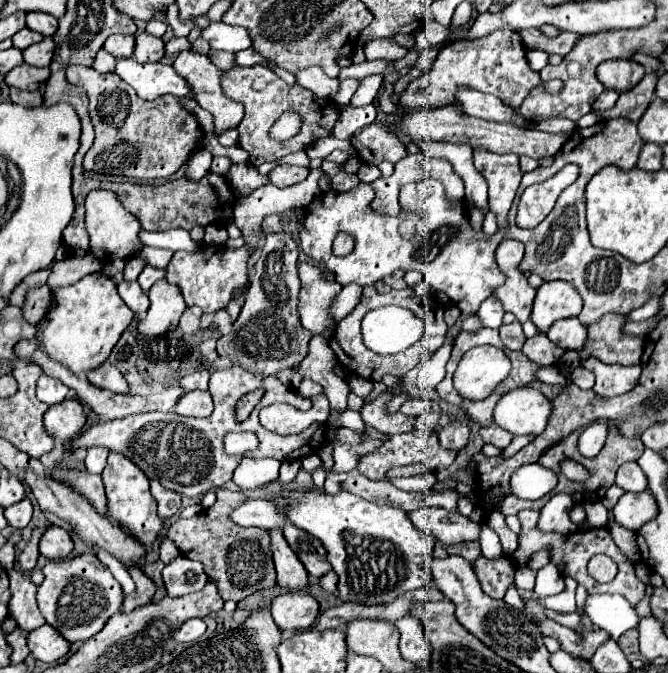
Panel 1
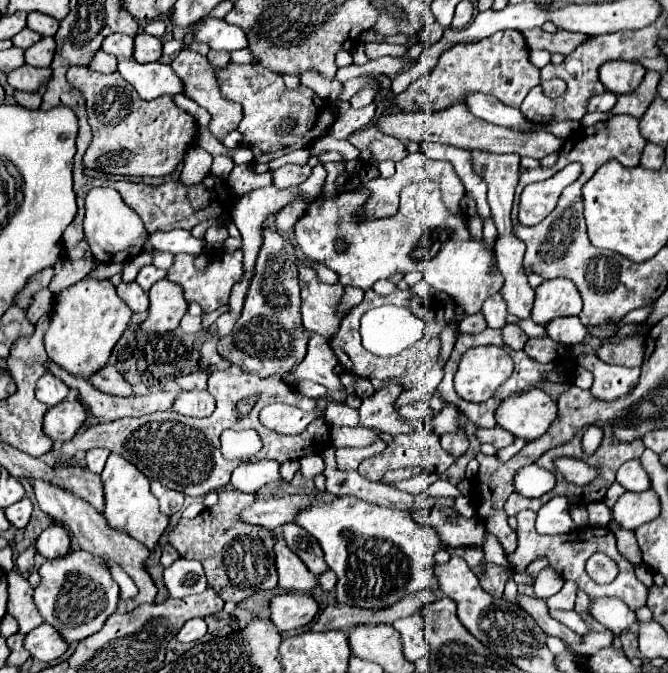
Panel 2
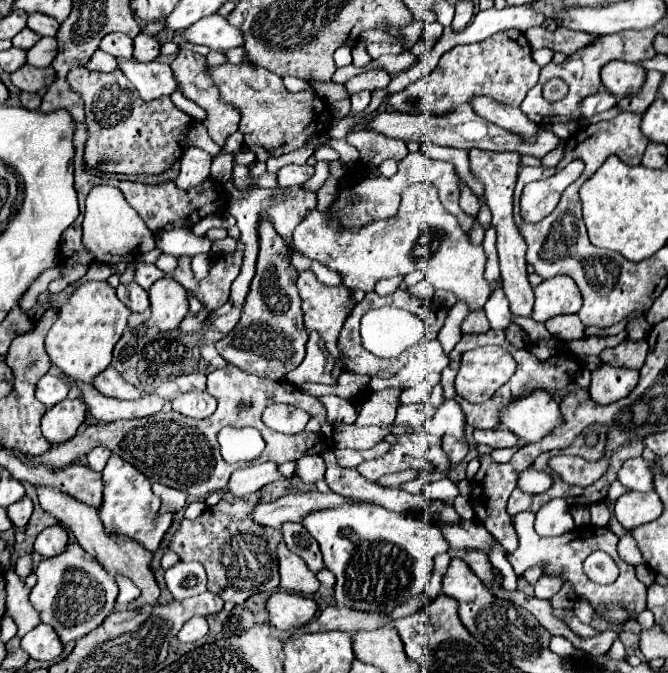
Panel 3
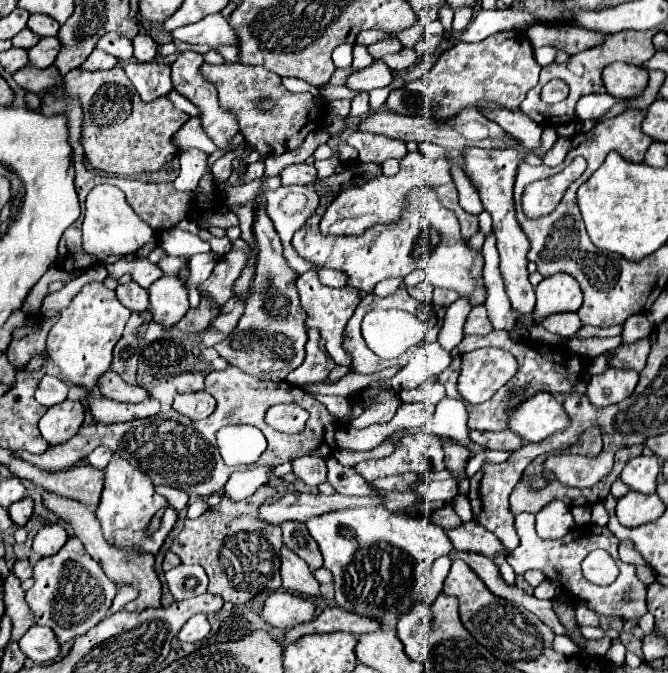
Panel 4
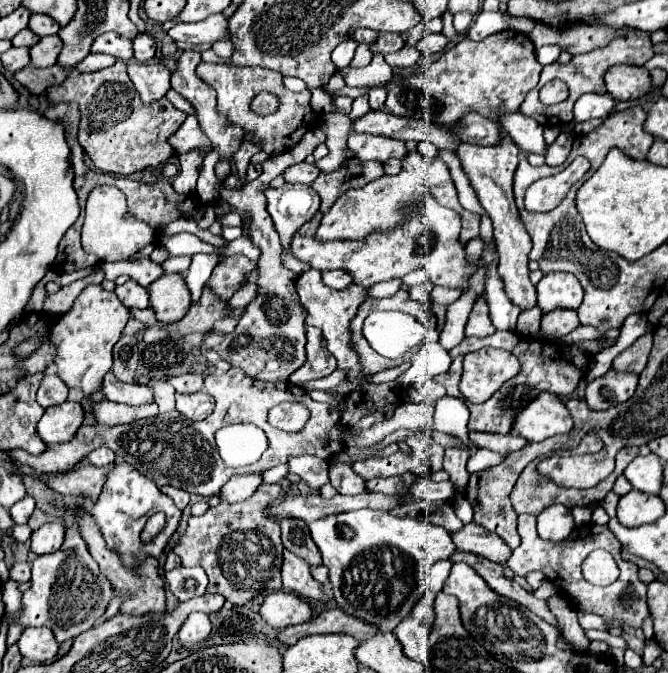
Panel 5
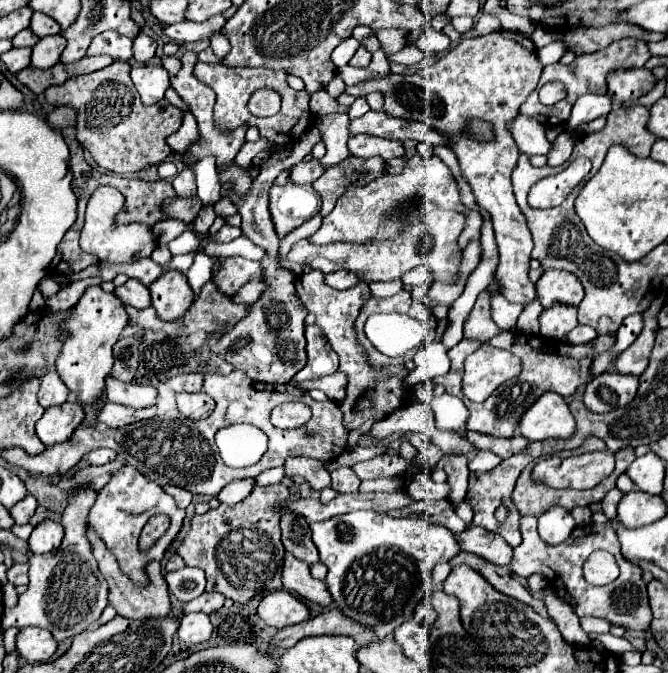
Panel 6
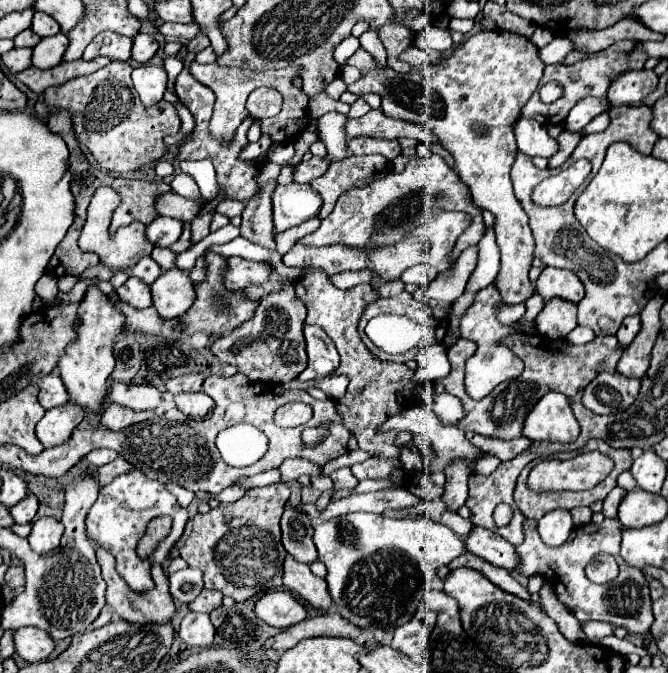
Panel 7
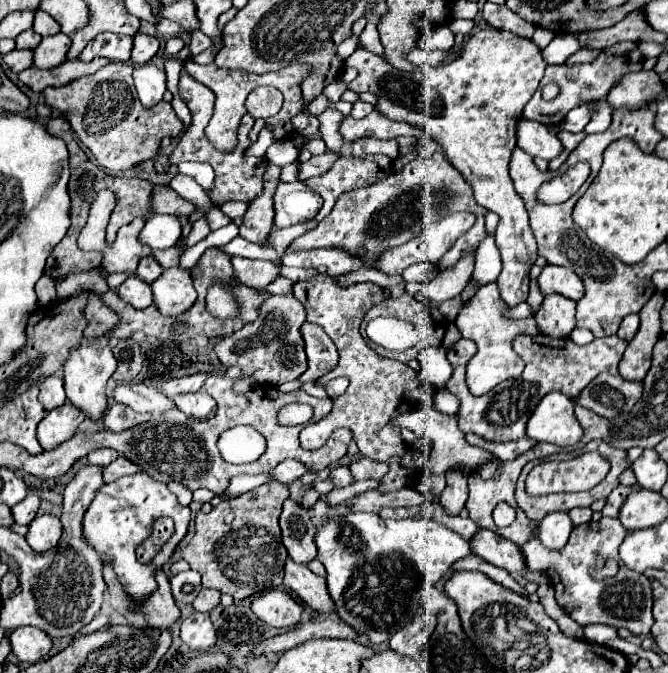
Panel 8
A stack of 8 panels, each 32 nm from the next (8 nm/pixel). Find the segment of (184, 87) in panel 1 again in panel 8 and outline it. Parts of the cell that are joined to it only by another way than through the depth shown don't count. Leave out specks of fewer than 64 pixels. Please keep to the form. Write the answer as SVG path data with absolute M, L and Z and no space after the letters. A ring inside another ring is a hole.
M144 64L134 70L134 84L142 106L152 108L166 92L166 74L154 64Z

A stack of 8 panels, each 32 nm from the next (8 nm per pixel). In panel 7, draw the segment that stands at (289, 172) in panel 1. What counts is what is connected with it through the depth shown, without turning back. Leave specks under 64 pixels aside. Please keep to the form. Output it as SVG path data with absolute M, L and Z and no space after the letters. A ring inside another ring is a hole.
M312 156L308 162L300 162L300 164L296 166L294 180L296 180L296 182L302 182L302 184L304 184L304 182L310 182L310 180L322 176L322 174L328 170L328 166L330 166L330 162L328 162L326 156L324 156L324 158Z

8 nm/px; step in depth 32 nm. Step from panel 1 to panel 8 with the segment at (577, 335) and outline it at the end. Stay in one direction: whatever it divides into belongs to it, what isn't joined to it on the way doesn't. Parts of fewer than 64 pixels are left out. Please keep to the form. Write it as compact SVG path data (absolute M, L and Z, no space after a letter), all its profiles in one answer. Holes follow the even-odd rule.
M546 294L534 318L542 334L548 334L552 338L566 338L576 328L574 316L576 316L574 300L568 300L560 294Z

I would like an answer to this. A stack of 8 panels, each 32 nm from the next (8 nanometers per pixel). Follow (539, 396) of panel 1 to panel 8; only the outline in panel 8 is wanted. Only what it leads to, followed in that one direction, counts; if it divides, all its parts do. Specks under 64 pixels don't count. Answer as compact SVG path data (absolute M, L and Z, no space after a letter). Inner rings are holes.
M562 392L544 396L528 420L526 434L536 442L550 442L556 446L576 444L584 436L584 430L576 420L574 400Z

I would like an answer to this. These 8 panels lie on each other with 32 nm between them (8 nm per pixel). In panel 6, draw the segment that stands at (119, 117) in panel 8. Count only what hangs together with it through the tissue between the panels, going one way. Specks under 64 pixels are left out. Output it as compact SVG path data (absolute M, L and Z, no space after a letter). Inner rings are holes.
M112 62L110 66L66 80L60 86L50 86L46 92L50 106L76 108L76 138L88 148L96 164L108 172L128 174L144 166L158 164L170 154L166 138L182 124L182 114L176 106L162 100L154 106L144 106L130 80L128 62ZM130 106L130 114L128 114Z

